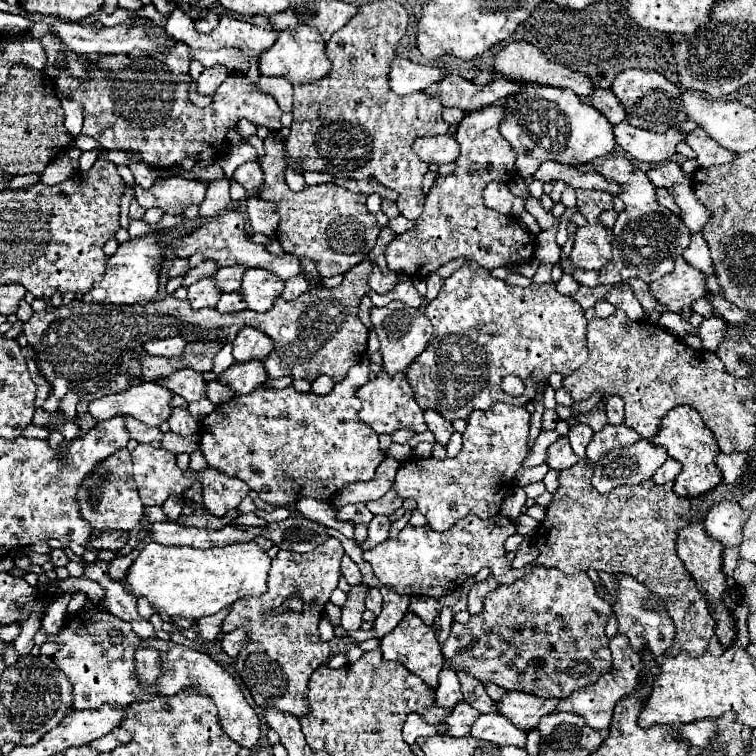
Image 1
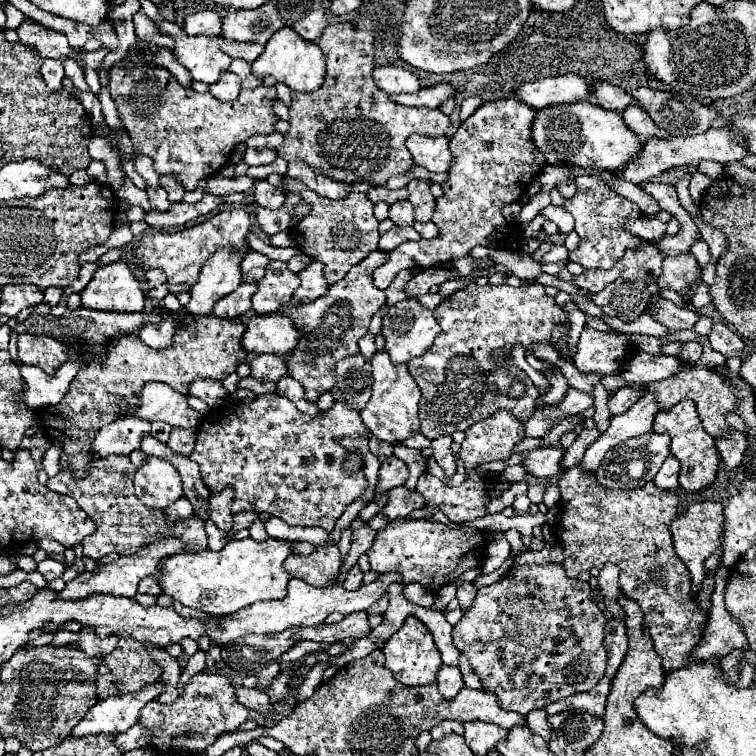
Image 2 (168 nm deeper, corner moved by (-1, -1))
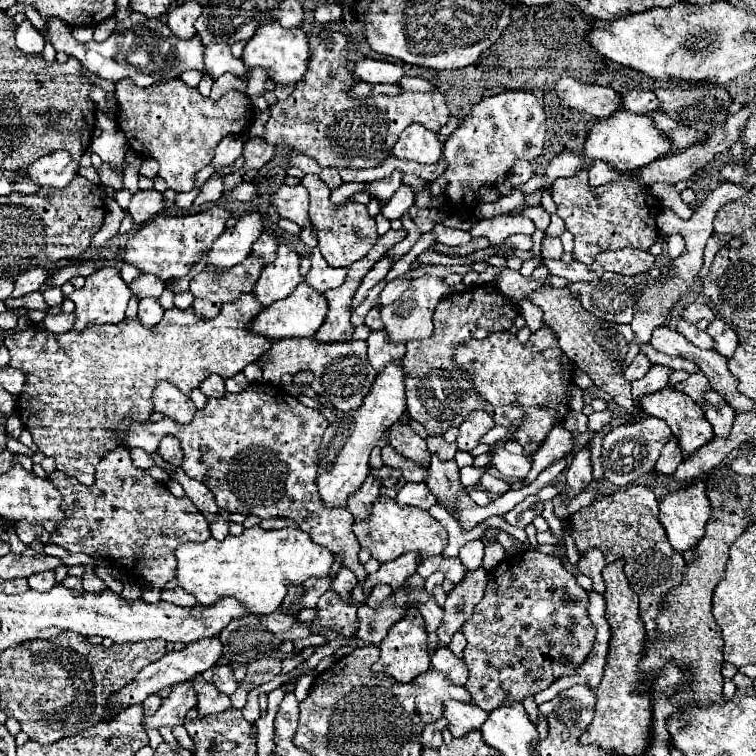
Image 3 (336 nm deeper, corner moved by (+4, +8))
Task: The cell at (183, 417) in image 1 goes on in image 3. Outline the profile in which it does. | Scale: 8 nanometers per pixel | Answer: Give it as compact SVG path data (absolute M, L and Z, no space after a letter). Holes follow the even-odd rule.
M165 435L159 445L159 455L171 465L181 465L183 449L179 447L179 439L175 439L175 435Z

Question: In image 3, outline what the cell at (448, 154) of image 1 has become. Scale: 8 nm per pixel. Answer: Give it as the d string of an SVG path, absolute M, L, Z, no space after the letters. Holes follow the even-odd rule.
M415 123L401 133L391 153L399 159L411 159L417 163L437 163L441 157L441 141L437 133Z

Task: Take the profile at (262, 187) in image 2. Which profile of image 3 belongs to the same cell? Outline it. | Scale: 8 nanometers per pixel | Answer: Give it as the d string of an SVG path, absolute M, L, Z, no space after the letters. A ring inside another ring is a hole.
M277 185L275 191L271 193L271 205L279 211L281 219L289 219L299 227L309 227L309 215L307 215L309 195L305 187Z

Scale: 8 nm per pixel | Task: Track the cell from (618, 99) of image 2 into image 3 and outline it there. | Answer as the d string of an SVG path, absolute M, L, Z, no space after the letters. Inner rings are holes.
M633 89L621 95L623 99L623 109L639 113L639 115L647 115L651 111L659 109L659 101L655 97L653 91L645 91L645 89Z

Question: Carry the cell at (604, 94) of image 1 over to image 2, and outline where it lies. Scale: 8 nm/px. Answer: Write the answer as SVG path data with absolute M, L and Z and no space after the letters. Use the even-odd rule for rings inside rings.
M634 106L634 108L626 108L622 112L624 120L626 120L626 126L636 132L640 138L644 140L650 140L650 138L672 138L672 134L668 134L664 128L658 128L652 118L646 114L646 110L642 110L640 106Z

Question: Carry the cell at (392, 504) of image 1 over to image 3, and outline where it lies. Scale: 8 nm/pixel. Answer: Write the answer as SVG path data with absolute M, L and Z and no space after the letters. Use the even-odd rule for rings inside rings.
M405 483L403 489L399 489L395 501L397 505L415 505L421 509L429 509L437 499L431 495L425 483Z

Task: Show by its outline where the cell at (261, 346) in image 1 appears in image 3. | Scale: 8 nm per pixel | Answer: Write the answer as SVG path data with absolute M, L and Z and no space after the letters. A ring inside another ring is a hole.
M299 283L299 287L295 287L295 291L289 297L269 305L255 319L251 319L247 331L255 333L255 335L263 335L267 339L313 337L317 333L317 329L321 327L321 323L325 321L325 315L327 315L327 301L323 299L323 295L317 293L315 289L311 289L307 283Z

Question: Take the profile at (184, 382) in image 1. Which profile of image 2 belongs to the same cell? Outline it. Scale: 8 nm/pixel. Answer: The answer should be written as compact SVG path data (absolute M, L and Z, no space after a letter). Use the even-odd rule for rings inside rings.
M196 380L196 382L192 382L192 388L190 388L188 394L204 400L208 406L216 406L222 400L228 398L228 392L224 390L222 382L214 382L214 380Z

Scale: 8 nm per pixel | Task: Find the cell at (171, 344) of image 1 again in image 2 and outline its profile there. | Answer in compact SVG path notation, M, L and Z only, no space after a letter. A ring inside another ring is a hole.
M164 318L158 324L144 324L144 328L140 328L140 338L144 340L144 344L148 344L150 348L166 348L168 344L172 344L172 336L174 336L174 320L172 318Z

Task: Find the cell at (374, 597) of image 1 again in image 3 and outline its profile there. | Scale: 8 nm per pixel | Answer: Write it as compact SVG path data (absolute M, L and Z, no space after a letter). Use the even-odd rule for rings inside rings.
M377 585L377 587L371 591L371 595L367 597L367 603L369 603L371 607L377 607L377 605L383 603L391 593L393 593L391 587L387 587L387 585Z

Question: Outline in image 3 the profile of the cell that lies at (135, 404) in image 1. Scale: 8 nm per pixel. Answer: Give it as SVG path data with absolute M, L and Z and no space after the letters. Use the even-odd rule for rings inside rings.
M167 381L157 383L157 387L151 395L151 401L153 401L155 411L159 411L183 425L191 423L191 419L195 417L195 411L197 411L193 401Z

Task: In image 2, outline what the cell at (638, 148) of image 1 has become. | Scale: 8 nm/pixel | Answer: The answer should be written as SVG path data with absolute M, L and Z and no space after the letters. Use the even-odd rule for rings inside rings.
M712 128L706 134L676 138L676 140L646 140L644 142L644 152L640 152L640 156L624 168L622 180L644 186L644 184L652 182L658 174L662 174L670 168L676 168L676 166L688 166L688 164L700 162L700 160L712 160L712 162L728 164L728 162L734 162L734 160L742 160L746 156L748 156L748 150L744 146L744 140L740 138L738 142L734 142L728 128Z

